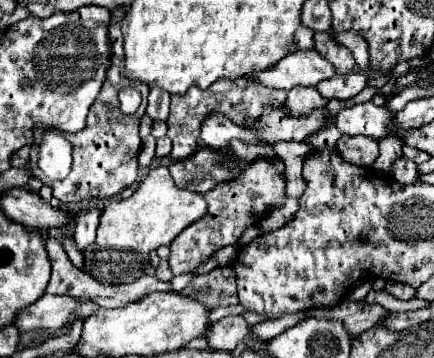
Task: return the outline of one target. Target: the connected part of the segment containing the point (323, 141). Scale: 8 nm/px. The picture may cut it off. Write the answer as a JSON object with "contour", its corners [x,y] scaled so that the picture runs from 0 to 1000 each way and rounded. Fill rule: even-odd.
{"contour":[[[756,352],[751,363],[742,363],[742,369],[733,369],[733,374],[719,374],[710,391],[705,391],[705,402],[710,408],[724,408],[724,419],[733,419],[733,413],[774,413],[774,397],[783,391],[783,369],[779,369],[779,358],[770,358],[770,352]]]}

